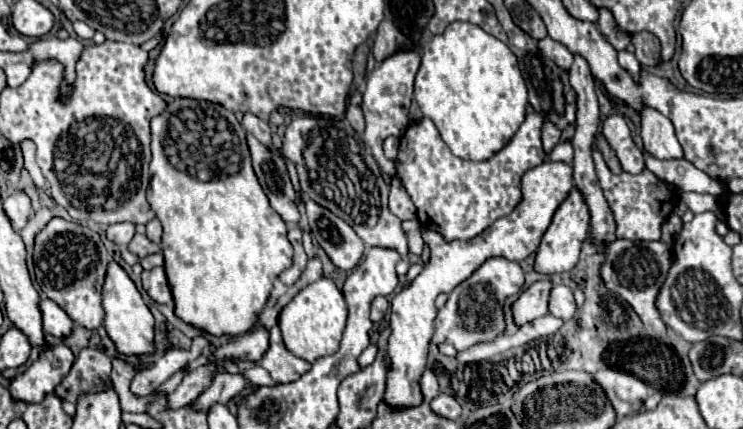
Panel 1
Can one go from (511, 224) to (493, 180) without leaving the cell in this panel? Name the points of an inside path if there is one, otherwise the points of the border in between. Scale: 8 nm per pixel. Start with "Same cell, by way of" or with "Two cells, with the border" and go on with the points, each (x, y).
Two cells, with the border (474, 238), (481, 235), (482, 231), (485, 231), (498, 219), (512, 213), (522, 202), (521, 180), (532, 169)

